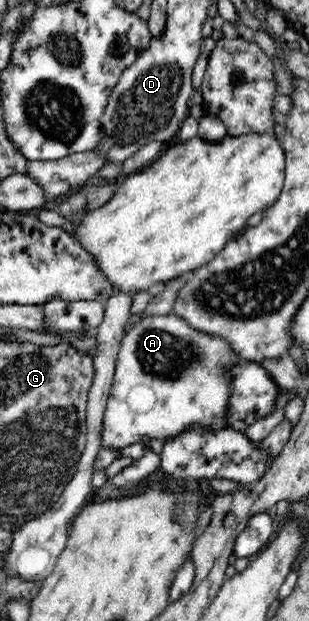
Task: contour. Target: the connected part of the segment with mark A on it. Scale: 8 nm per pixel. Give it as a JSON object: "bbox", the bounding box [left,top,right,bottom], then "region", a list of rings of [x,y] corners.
{"bbox":[100,312,241,451],"region":[[[173,312],[166,316],[144,317],[121,340],[114,382],[103,415],[100,434],[103,448],[119,451],[152,438],[167,442],[168,438],[194,424],[201,424],[207,429],[227,427],[226,410],[231,392],[229,370],[239,361],[241,357],[237,357],[223,339],[195,331]]]}

